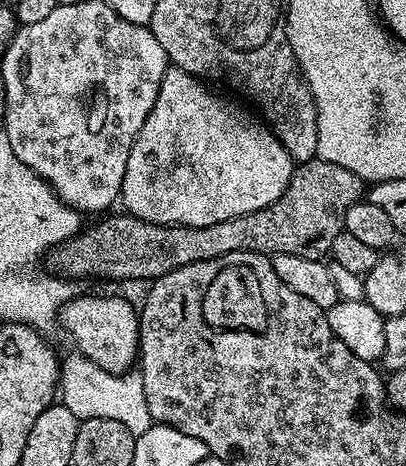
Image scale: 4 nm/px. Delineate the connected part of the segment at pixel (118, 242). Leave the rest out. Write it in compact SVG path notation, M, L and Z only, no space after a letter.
M311 160L301 163L295 169L294 174L290 177L290 183L288 188L282 195L280 195L274 203L270 206L264 207L262 210L257 210L251 214L245 214L242 218L233 218L232 220L224 220L220 224L208 224L207 226L161 226L155 222L143 222L141 220L134 220L126 222L122 226L122 230L116 230L114 228L108 228L106 226L94 226L90 230L90 234L87 232L79 233L77 236L70 239L69 242L63 243L56 252L58 254L58 264L64 270L65 275L71 276L75 274L78 278L146 278L145 280L153 280L164 276L168 272L172 272L176 268L181 266L187 266L188 264L196 264L197 262L203 262L204 260L212 260L213 258L219 258L220 256L228 256L229 254L236 253L240 250L250 250L254 254L265 254L267 256L273 256L275 254L304 254L309 255L311 252L318 252L314 250L324 250L324 252L331 249L331 243L334 240L334 235L339 233L343 229L344 219L347 217L347 210L350 206L354 205L363 197L364 194L364 182L359 178L357 174L348 172L348 168L340 168L336 164L331 162L324 162L321 160Z

